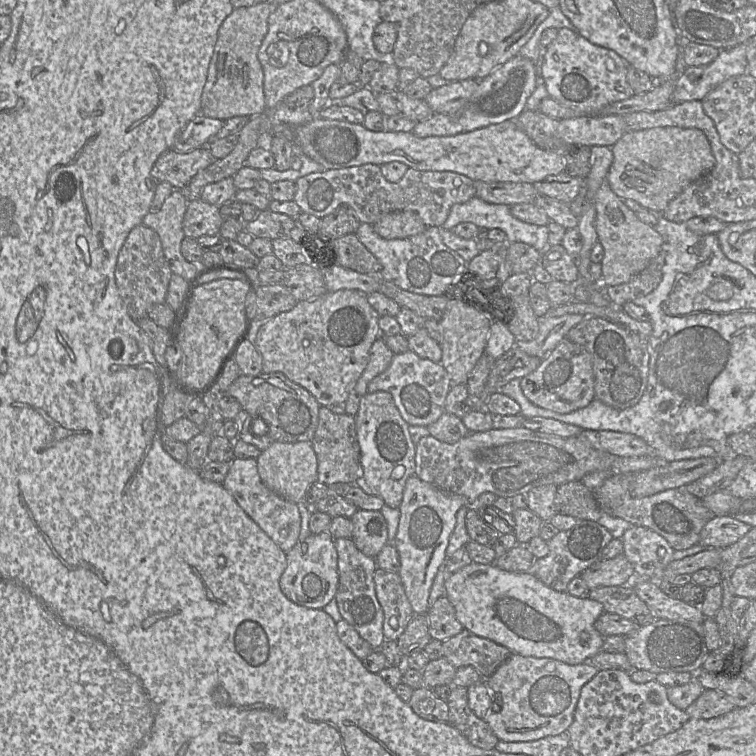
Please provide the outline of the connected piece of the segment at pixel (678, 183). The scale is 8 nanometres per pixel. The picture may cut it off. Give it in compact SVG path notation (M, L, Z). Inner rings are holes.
M657 127L628 131L611 147L613 162L607 175L611 190L622 200L634 200L643 207L663 212L669 202L688 185L707 174L715 165L715 158L705 134L696 128Z

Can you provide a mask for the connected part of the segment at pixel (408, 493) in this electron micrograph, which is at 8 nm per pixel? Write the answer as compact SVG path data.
M415 474L406 481L394 546L400 558L398 573L416 615L426 614L429 609L430 591L439 568L447 558L446 549L456 525L457 512L465 506L470 505L464 496L444 492Z

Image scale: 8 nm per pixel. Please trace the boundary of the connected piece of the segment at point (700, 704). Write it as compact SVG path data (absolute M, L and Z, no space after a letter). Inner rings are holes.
M704 689L685 712L689 718L710 719L722 716L735 708L735 704L725 693L715 689Z

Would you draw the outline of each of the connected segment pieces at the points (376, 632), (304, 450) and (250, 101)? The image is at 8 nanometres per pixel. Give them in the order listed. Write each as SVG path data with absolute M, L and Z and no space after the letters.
M352 538L334 539L338 553L338 589L335 595L343 620L347 621L375 650L385 642L383 632L384 612L376 596L374 575L375 558L362 553Z
M274 441L261 451L257 470L262 483L277 496L293 502L304 501L309 487L318 481L318 461L311 442L284 443Z
M268 1L234 8L223 21L202 91L200 115L226 121L233 117L251 117L264 113L264 74L257 53L268 32L268 17L274 7L272 1Z

